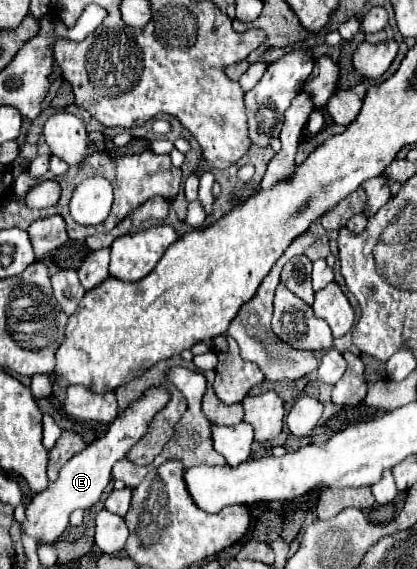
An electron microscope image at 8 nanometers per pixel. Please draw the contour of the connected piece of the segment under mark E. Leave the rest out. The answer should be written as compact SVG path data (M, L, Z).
M162 387L146 391L140 401L130 405L128 411L124 411L116 421L110 423L110 429L102 439L96 439L84 451L74 455L74 459L70 459L62 467L58 479L50 483L46 491L32 497L30 505L26 507L26 521L22 523L22 533L34 537L38 543L56 543L70 525L70 513L76 509L86 511L100 499L102 491L110 483L112 465L122 459L124 453L146 433L148 421L154 417L156 411L166 405L168 399L170 395Z

